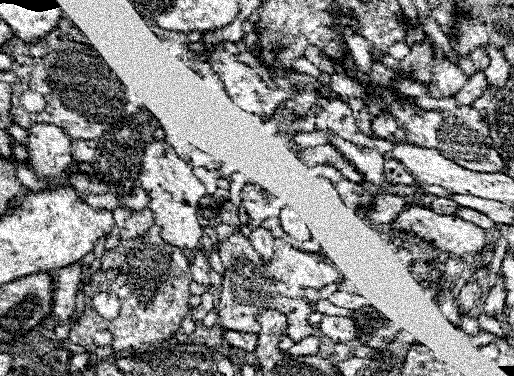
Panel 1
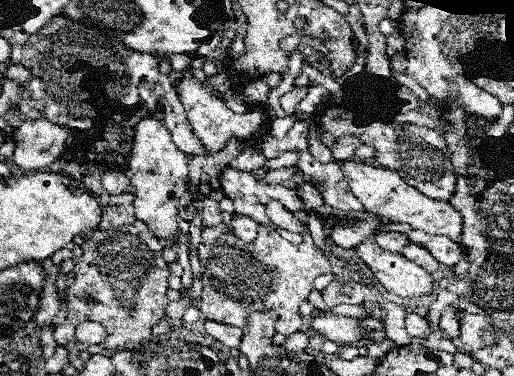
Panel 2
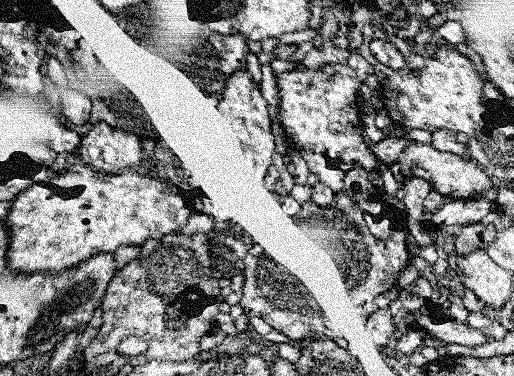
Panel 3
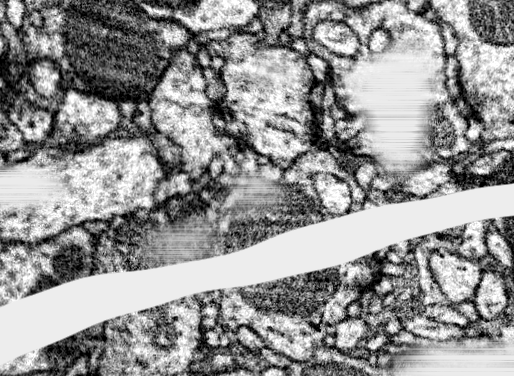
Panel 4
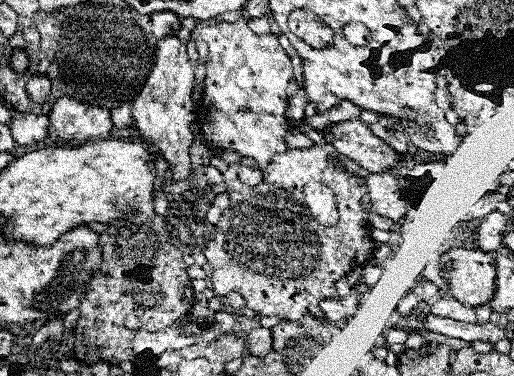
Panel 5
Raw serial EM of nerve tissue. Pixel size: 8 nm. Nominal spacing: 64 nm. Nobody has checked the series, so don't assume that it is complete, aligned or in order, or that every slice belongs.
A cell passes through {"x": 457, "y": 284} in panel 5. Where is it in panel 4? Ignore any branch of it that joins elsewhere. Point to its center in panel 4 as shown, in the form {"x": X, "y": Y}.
{"x": 459, "y": 278}

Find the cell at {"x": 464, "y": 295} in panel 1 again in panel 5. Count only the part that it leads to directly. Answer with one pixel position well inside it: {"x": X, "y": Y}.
{"x": 449, "y": 308}

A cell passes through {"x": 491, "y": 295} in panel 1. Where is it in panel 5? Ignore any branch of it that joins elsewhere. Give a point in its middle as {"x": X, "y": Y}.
{"x": 511, "y": 278}

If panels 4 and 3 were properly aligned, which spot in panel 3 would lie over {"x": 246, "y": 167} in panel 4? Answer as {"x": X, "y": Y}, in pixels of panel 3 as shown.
{"x": 298, "y": 181}

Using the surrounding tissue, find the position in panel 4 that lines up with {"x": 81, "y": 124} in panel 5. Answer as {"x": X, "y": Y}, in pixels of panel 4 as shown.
{"x": 93, "y": 117}

